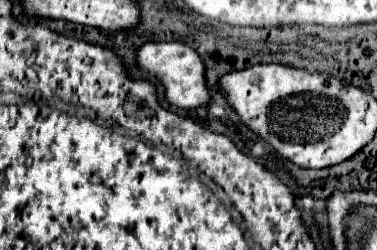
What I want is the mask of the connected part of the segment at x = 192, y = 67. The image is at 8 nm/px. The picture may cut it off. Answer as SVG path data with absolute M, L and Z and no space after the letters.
M148 41L136 49L136 65L144 71L150 73L152 81L164 83L164 97L168 103L182 107L182 109L194 109L200 105L206 105L210 101L206 81L204 81L204 63L198 57L198 53L178 41L172 43L156 43Z

